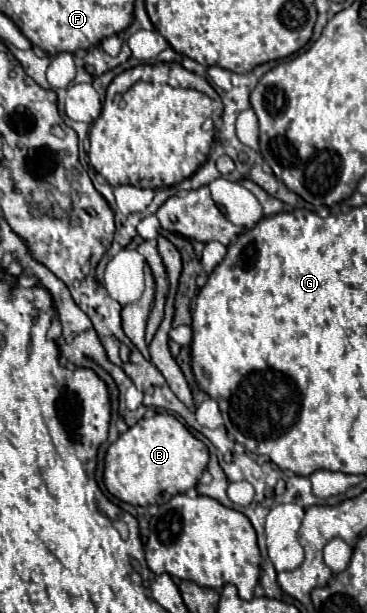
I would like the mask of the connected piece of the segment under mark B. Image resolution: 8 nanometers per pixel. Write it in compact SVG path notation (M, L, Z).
M157 413L129 427L105 453L103 483L107 491L131 505L167 503L177 493L195 487L209 461L207 447L169 413Z

